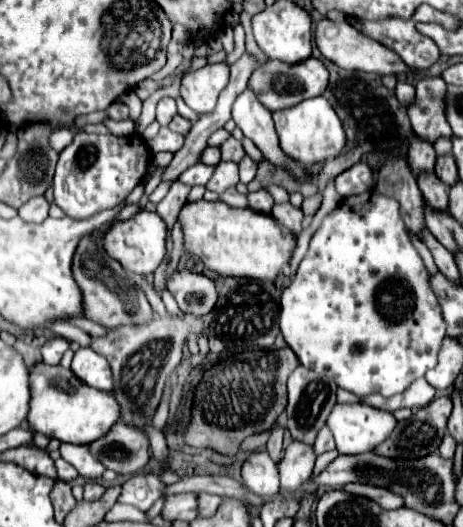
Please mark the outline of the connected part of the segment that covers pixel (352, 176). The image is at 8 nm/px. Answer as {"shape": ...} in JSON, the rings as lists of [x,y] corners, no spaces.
{"shape":[[[358,162],[352,168],[348,168],[346,172],[342,172],[334,180],[334,184],[336,184],[336,192],[342,198],[348,198],[348,196],[366,192],[366,190],[372,188],[372,170],[368,168],[368,164]]]}

